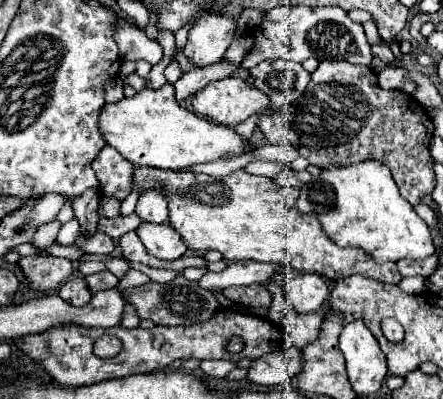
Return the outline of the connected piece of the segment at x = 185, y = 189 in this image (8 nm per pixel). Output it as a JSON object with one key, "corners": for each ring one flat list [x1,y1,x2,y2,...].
{"corners":[[138,166,134,188,160,188,168,196,170,224,182,236,190,250,218,250,230,262,256,260,280,264,296,272,320,274,328,280,360,274,378,282,398,284,402,280,396,264,374,262,364,250,340,248,322,230,318,218,300,214,296,208,298,188,282,188,270,178,250,176,244,170,226,178,212,178,194,172,170,172,150,166]]}

